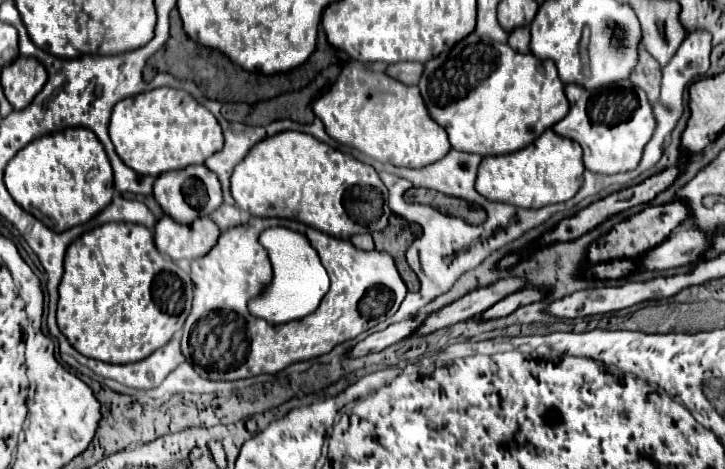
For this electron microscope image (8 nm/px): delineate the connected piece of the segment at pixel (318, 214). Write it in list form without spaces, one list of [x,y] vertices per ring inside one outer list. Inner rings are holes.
[[[294,130],[274,134],[258,142],[248,152],[248,156],[234,168],[232,196],[238,208],[252,216],[260,216],[260,218],[276,216],[276,218],[298,220],[330,236],[340,236],[342,240],[348,240],[350,236],[362,234],[362,232],[384,230],[388,224],[388,218],[392,216],[392,212],[386,206],[388,190],[372,166],[356,160],[352,154],[334,150],[332,146],[316,140],[310,134],[294,132]]]

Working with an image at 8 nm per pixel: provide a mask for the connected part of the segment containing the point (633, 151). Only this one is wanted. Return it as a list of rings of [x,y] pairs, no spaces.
[[[622,80],[598,90],[584,90],[576,84],[566,84],[566,98],[570,100],[570,112],[558,124],[554,124],[554,132],[576,140],[582,146],[584,166],[598,174],[634,170],[656,126],[652,106],[646,100],[644,90],[634,86],[630,80]]]

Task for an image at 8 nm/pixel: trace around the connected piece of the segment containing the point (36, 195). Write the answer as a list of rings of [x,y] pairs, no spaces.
[[[66,128],[32,140],[8,162],[4,182],[12,198],[54,232],[84,224],[106,208],[114,194],[110,160],[88,128]]]

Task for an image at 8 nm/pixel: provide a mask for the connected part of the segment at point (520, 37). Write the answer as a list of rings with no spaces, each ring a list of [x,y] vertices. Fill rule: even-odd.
[[[516,28],[514,32],[510,32],[508,44],[516,52],[530,52],[530,30],[528,28]]]

